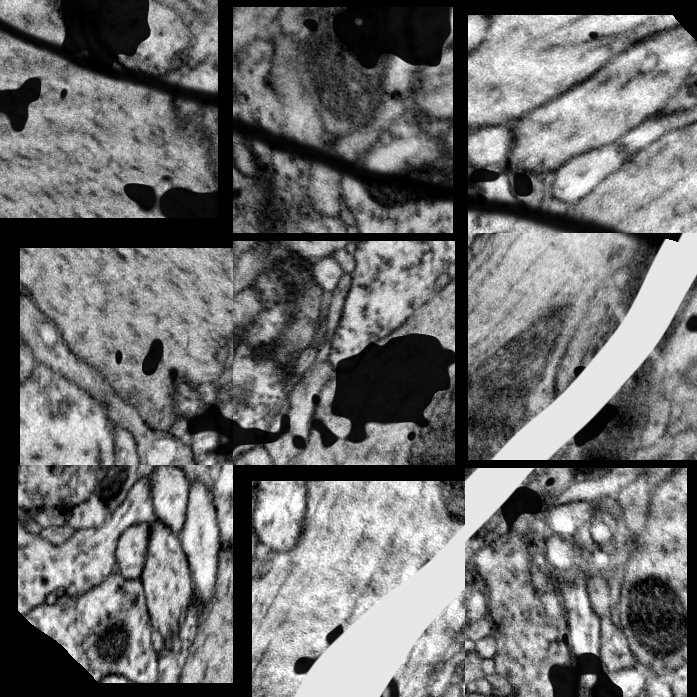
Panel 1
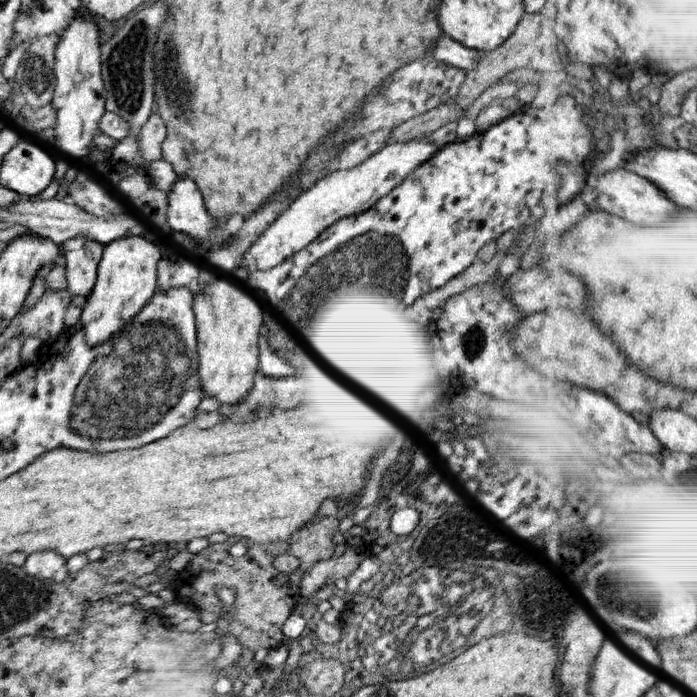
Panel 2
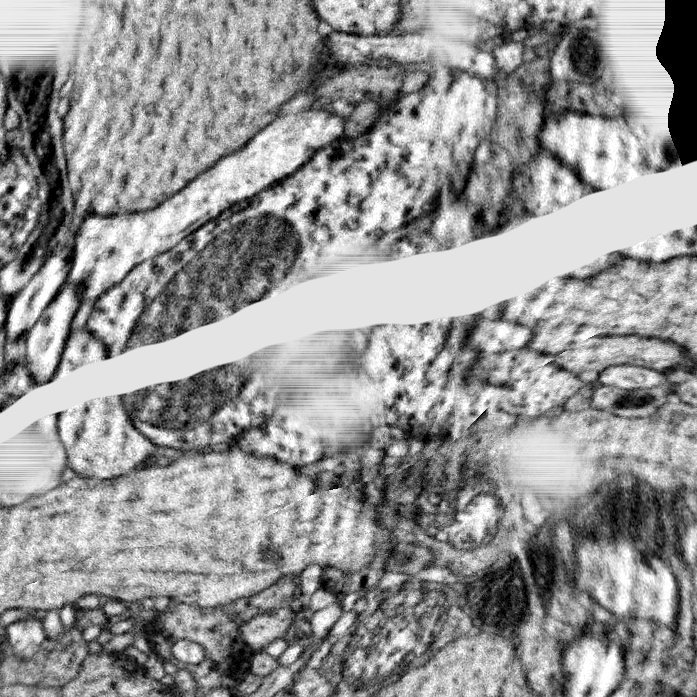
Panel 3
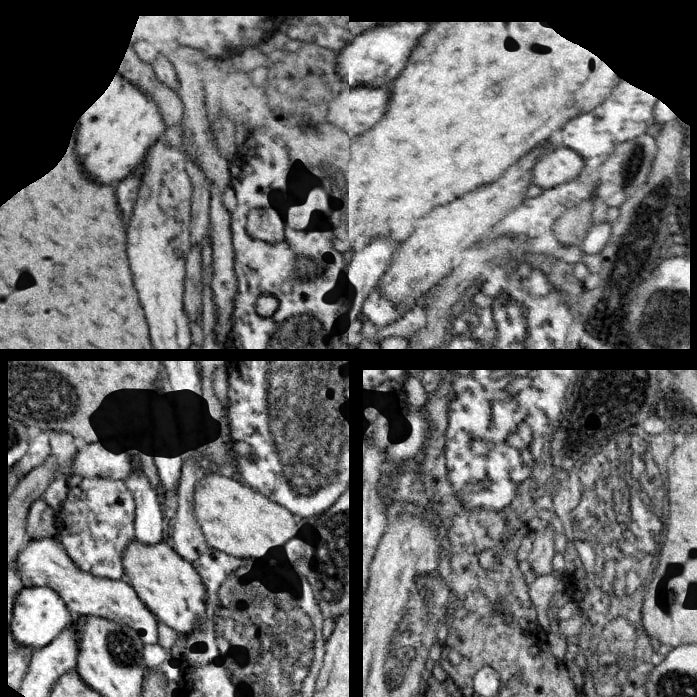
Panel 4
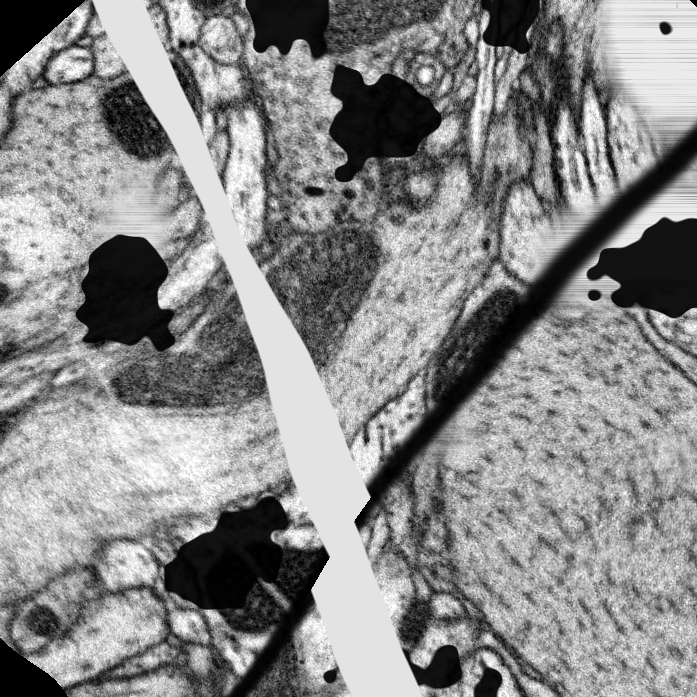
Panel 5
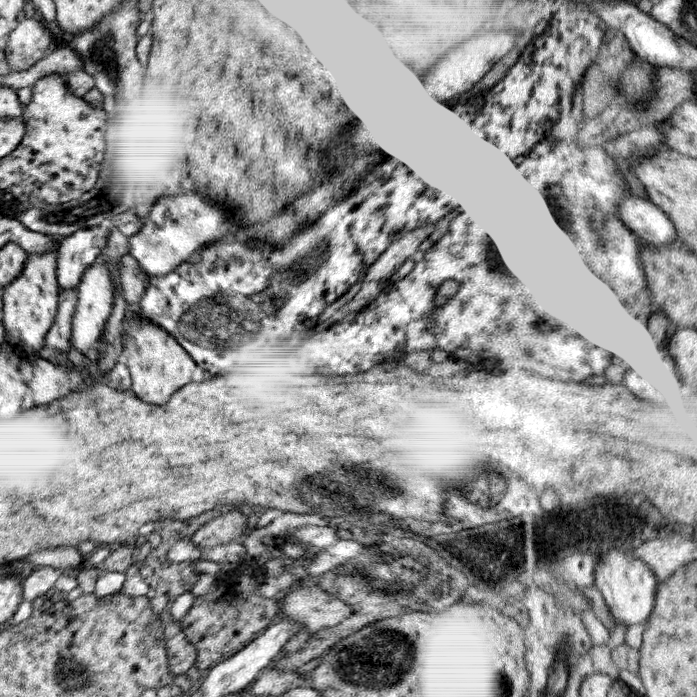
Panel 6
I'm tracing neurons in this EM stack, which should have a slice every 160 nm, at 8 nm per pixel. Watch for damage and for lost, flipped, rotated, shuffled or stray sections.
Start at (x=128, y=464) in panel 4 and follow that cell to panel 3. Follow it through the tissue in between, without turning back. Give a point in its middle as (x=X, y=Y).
(x=106, y=250)

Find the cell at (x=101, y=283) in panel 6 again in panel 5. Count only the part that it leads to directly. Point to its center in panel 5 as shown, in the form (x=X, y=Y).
(x=592, y=130)

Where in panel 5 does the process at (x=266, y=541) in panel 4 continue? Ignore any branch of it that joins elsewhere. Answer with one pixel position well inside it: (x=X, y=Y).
(x=526, y=244)

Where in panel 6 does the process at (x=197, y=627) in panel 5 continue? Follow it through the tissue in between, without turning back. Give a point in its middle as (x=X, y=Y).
(x=648, y=220)

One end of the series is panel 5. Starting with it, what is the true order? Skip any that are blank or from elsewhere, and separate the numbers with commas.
5, 1, 6, 3, 2, 4

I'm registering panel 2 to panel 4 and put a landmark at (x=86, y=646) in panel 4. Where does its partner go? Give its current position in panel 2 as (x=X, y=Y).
(x=29, y=227)

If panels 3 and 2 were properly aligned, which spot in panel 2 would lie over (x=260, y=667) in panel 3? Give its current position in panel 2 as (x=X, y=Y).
(x=294, y=609)

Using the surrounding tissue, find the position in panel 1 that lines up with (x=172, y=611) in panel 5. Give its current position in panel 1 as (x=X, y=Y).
(x=531, y=149)

